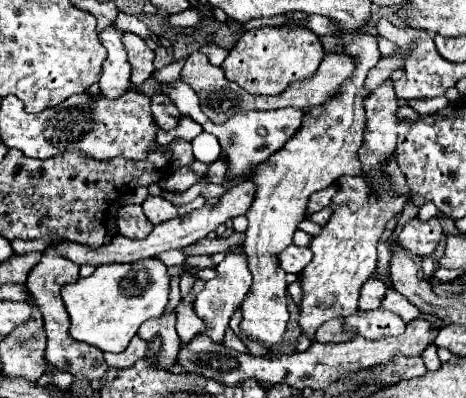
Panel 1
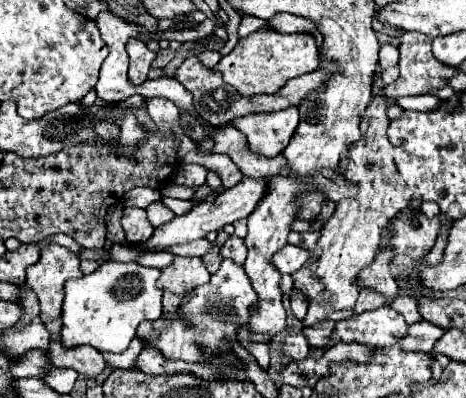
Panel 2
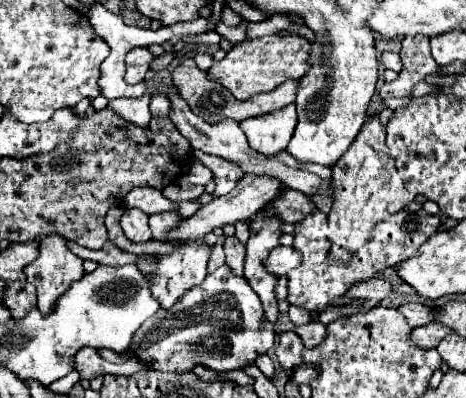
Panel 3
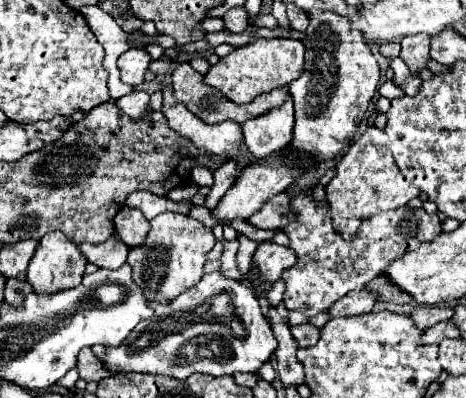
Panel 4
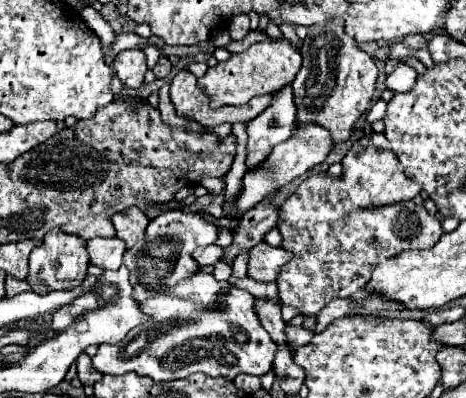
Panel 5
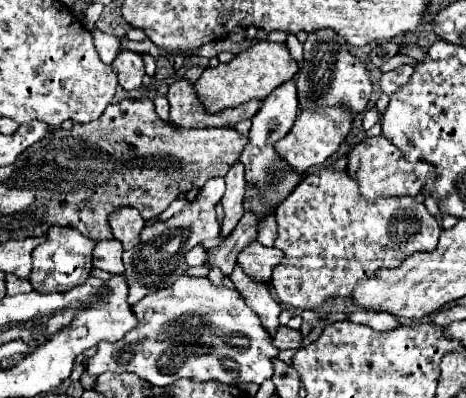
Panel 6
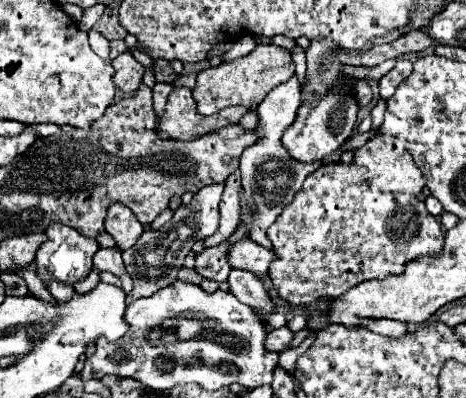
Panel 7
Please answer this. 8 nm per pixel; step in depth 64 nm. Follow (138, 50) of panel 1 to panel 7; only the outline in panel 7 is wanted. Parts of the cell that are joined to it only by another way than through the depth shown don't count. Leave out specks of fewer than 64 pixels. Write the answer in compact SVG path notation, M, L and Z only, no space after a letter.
M122 52L118 58L112 60L114 66L114 82L124 94L134 94L142 84L144 68L134 60L130 52Z

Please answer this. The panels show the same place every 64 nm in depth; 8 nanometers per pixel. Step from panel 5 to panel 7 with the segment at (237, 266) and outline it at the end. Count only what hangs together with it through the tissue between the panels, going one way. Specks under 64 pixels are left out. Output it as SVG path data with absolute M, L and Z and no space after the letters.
M232 270L228 276L228 286L230 292L244 304L252 306L254 310L262 310L262 312L274 312L274 304L270 302L262 282L252 274L252 272L244 272L244 270Z

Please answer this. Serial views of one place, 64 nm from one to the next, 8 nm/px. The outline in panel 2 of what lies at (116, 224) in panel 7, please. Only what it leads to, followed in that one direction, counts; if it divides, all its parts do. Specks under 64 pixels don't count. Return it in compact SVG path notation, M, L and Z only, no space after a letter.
M124 208L122 228L126 232L126 240L132 242L132 244L146 242L154 232L152 224L148 224L146 212L140 210L140 208Z

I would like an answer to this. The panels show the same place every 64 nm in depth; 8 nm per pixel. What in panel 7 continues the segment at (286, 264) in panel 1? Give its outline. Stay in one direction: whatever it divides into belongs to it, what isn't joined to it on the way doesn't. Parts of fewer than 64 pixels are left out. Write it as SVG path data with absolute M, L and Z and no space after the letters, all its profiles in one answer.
M250 238L236 240L228 250L228 264L232 268L242 268L256 276L266 276L272 260L274 260L274 252L258 246Z

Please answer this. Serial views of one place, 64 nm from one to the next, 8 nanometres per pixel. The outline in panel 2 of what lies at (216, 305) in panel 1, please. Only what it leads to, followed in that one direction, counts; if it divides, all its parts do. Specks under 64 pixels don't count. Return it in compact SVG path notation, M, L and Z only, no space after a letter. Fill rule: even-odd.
M224 260L218 268L216 274L208 280L208 284L196 288L190 296L188 302L180 304L174 314L160 316L160 320L182 320L186 322L178 330L152 330L148 336L142 338L144 346L158 348L166 360L184 360L184 362L202 362L210 360L212 356L220 354L230 354L236 344L240 344L238 338L238 328L246 328L250 334L250 342L272 342L270 334L258 334L250 330L248 320L250 320L250 310L258 306L258 296L244 272L242 266L234 264L232 260ZM218 304L226 304L226 310L230 314L212 314L210 310Z

